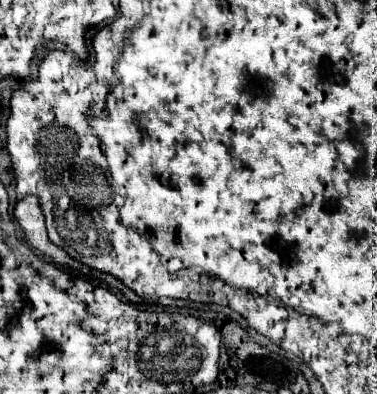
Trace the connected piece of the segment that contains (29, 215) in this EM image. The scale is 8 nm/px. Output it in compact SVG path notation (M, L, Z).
M26 197L22 201L18 201L16 205L16 221L22 227L22 233L26 237L26 241L38 249L42 255L50 257L54 263L64 265L68 263L68 253L64 249L58 249L56 245L50 243L48 235L46 235L46 225L44 225L44 217L42 217L42 209L36 197Z

